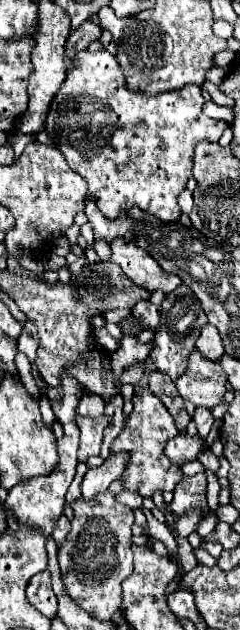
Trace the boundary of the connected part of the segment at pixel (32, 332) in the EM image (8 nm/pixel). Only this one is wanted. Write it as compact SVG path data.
M27 321L21 337L17 339L17 347L19 347L19 351L23 351L29 357L29 361L35 361L35 351L39 347L37 343L39 343L37 341L37 327L31 321Z

